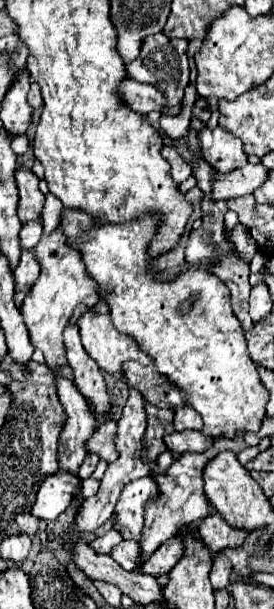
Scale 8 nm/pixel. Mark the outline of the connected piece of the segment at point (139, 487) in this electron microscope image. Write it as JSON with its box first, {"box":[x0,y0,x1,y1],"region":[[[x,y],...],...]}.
{"box":[114,477,158,541],"region":[[[142,477],[134,483],[128,483],[120,495],[116,505],[116,523],[114,529],[122,533],[124,539],[138,541],[142,535],[144,507],[150,499],[154,499],[158,487],[152,477]]]}

